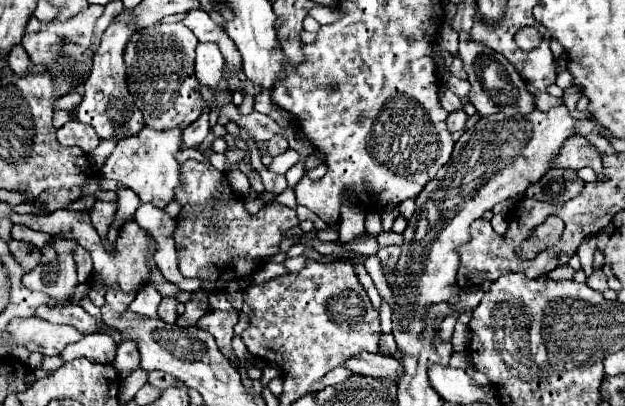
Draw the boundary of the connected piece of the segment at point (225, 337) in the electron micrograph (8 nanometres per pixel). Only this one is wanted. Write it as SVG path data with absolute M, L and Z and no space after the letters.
M208 311L196 327L208 331L214 335L218 341L218 347L224 357L232 357L232 335L234 335L234 325L238 323L238 315L230 311Z

